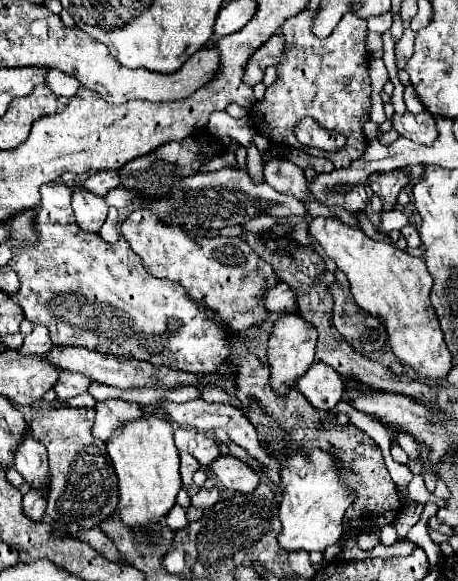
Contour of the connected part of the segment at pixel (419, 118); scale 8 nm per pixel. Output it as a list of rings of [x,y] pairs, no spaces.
[[[428,111],[412,115],[412,113],[404,113],[402,117],[398,117],[396,113],[392,115],[392,127],[406,139],[414,141],[414,143],[422,143],[422,145],[430,145],[434,143],[434,139],[438,137],[436,131],[436,121],[432,119],[432,115]]]

